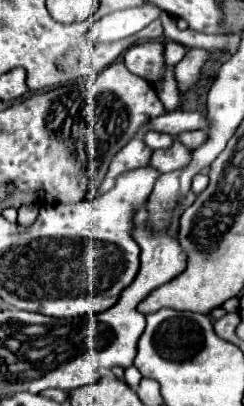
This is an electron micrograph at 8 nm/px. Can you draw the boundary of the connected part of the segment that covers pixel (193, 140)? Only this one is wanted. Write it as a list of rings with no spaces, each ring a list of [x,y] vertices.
[[[194,130],[194,132],[184,132],[184,134],[176,136],[176,140],[180,140],[184,146],[196,150],[196,146],[202,146],[208,140],[208,134],[204,130]]]

